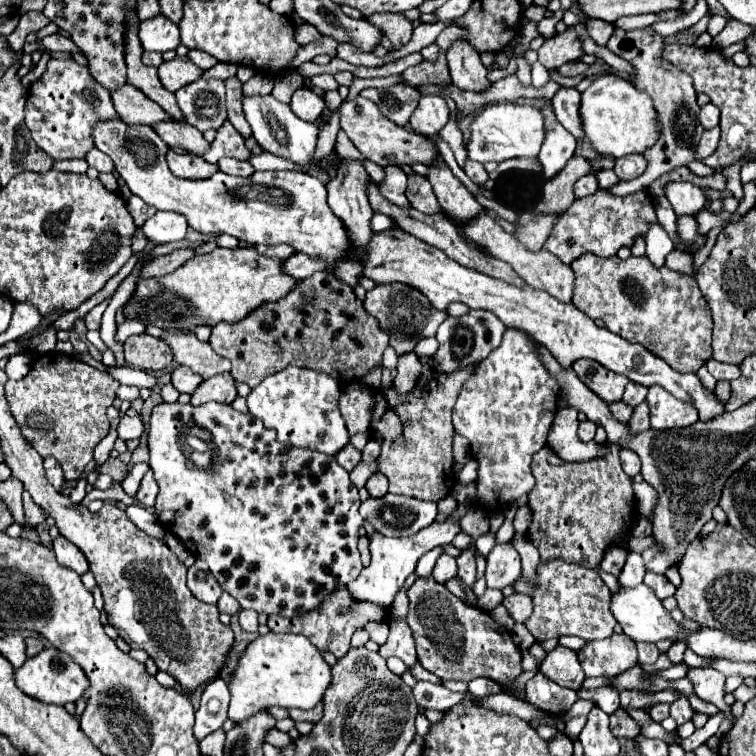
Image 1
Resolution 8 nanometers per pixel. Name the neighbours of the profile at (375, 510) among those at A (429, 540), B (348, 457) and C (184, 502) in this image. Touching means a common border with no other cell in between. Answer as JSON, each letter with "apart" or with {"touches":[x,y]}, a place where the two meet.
{"A":{"touches":[403,536]},"B":"apart","C":{"touches":[360,513]}}

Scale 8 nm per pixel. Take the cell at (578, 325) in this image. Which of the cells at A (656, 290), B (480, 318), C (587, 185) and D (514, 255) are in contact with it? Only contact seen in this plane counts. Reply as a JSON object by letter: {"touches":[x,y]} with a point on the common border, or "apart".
{"A":{"touches":[648,350]},"B":{"touches":[493,313]},"C":"apart","D":{"touches":[549,294]}}

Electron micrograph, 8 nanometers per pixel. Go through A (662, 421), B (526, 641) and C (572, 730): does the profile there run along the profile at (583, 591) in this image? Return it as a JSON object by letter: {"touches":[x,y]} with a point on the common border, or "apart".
{"A":"apart","B":{"touches":[530,632]},"C":"apart"}

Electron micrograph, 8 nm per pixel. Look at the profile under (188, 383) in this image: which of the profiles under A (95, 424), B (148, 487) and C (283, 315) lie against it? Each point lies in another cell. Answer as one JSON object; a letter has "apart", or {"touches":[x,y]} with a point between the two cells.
{"A":"apart","B":"apart","C":"apart"}

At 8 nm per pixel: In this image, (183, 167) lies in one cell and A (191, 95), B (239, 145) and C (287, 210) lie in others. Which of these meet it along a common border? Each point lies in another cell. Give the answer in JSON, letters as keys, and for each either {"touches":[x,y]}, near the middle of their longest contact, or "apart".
{"A":"apart","B":{"touches":[209,161]},"C":{"touches":[185,178]}}

